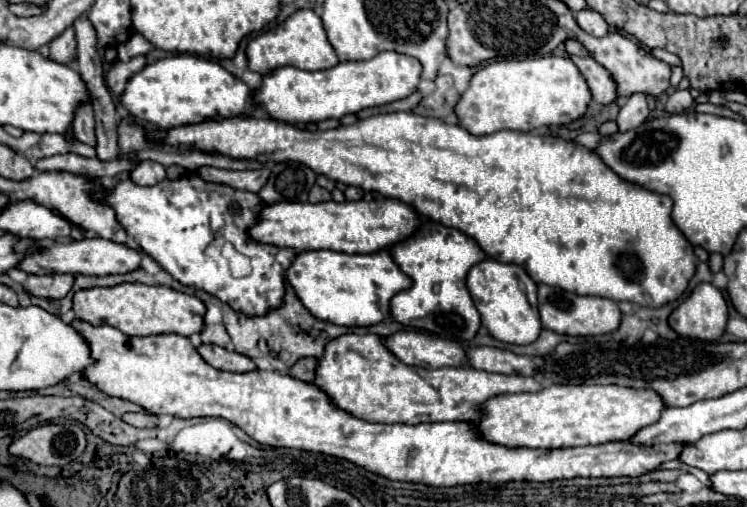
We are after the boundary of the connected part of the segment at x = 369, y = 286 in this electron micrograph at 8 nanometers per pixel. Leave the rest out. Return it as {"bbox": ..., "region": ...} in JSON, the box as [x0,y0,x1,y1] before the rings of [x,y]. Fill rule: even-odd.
{"bbox":[287,249,411,327],"region":[[[387,249],[369,255],[349,255],[337,251],[303,251],[287,271],[297,297],[317,319],[343,327],[369,327],[389,315],[391,297],[411,287],[411,279],[395,265]]]}

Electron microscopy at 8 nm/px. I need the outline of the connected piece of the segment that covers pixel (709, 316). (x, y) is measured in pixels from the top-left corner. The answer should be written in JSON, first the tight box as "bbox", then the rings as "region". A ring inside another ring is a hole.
{"bbox":[669,283,727,341],"region":[[[699,283],[691,295],[671,313],[669,325],[683,337],[717,341],[727,325],[727,301],[711,283]]]}

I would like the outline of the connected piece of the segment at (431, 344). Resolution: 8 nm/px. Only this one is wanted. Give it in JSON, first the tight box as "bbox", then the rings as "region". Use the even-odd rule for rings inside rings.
{"bbox":[383,331,467,367],"region":[[[397,331],[383,337],[385,347],[405,365],[417,367],[461,367],[467,365],[459,343],[425,335],[421,331]]]}

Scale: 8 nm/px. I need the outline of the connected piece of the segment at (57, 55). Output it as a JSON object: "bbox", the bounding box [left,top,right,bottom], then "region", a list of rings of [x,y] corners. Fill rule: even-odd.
{"bbox":[49,27,77,65],"region":[[[67,27],[49,43],[49,59],[61,65],[73,65],[77,59],[77,41],[73,27]]]}

